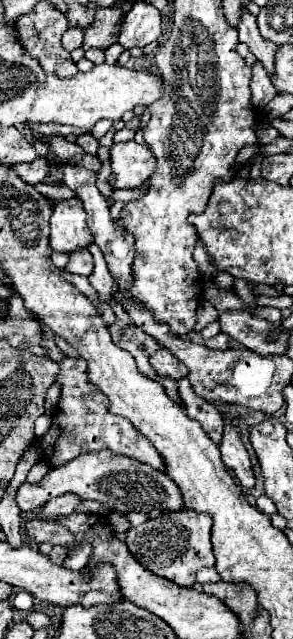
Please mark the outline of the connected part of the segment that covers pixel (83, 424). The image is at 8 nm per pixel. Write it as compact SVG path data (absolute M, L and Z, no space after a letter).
M64 357L64 361L60 361L60 375L56 377L56 383L62 385L62 397L58 401L60 411L54 415L50 431L42 439L38 439L38 443L44 449L44 461L48 461L50 467L60 467L82 453L108 449L108 451L138 459L142 463L148 463L148 465L152 465L152 469L166 473L164 459L154 449L154 445L148 443L144 439L144 435L138 433L126 417L112 415L108 411L108 397L104 397L100 391L96 391L94 385L88 381L86 367L88 365L84 359Z

